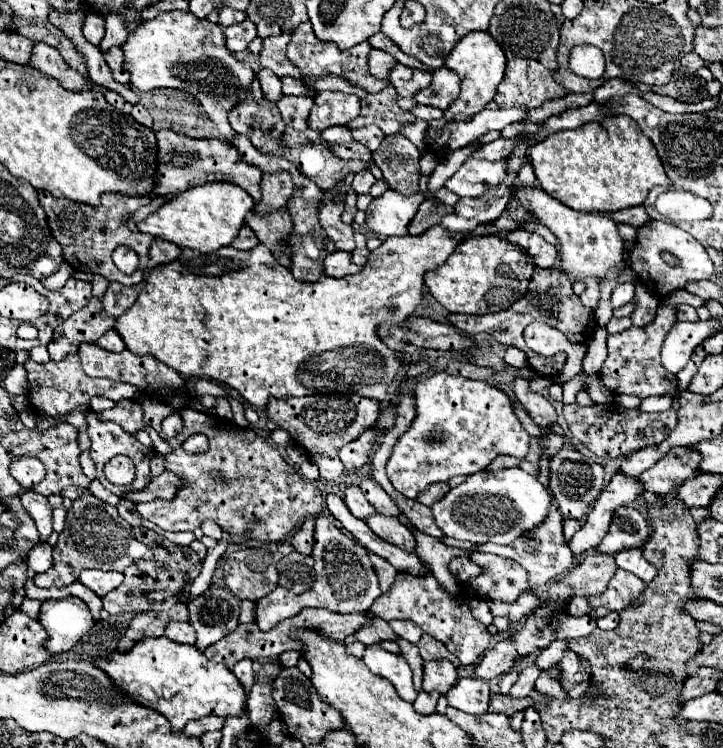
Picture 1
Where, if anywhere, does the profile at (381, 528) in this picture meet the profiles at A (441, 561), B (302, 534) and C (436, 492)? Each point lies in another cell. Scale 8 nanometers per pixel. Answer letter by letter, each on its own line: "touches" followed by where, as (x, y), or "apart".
A: touches (415, 541)
B: apart
C: apart

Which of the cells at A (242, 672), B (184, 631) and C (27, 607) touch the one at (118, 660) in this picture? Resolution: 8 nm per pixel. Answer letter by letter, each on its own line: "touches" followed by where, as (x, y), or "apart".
A: touches (239, 680)
B: touches (177, 642)
C: apart

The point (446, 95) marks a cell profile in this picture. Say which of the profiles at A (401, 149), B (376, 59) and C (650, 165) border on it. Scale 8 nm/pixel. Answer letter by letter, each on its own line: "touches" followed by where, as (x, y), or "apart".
A: apart
B: apart
C: apart

